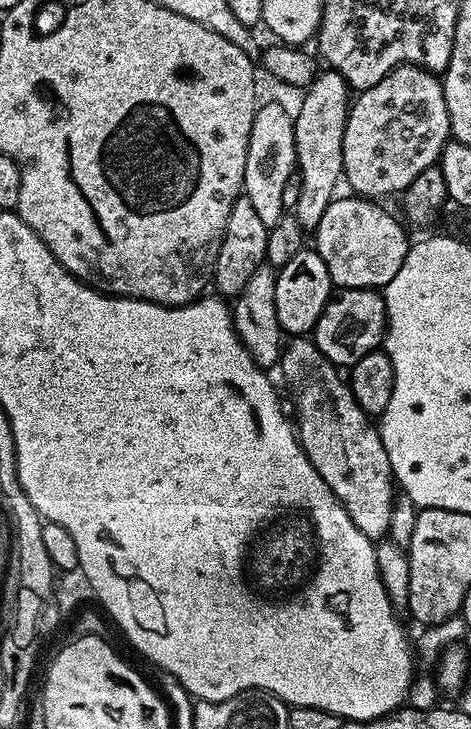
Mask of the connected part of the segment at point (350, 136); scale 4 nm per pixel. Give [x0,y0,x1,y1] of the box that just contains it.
[342,64,452,198]

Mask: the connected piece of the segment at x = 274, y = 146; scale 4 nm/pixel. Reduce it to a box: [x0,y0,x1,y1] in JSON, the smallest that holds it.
[243,103,297,228]

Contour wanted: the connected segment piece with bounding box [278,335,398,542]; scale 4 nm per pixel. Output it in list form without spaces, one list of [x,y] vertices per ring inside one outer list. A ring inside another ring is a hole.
[[[307,335],[289,339],[287,343],[283,345],[280,354],[278,363],[278,371],[279,370],[288,380],[300,380],[296,384],[296,416],[294,412],[294,424],[298,429],[298,439],[300,445],[304,448],[304,453],[310,458],[310,462],[318,470],[318,474],[322,474],[322,478],[328,483],[330,490],[334,490],[334,494],[342,502],[346,514],[350,514],[350,518],[354,518],[354,524],[358,526],[358,530],[362,530],[362,534],[366,534],[366,538],[370,538],[374,542],[387,537],[388,527],[390,526],[390,516],[392,514],[392,501],[395,500],[398,495],[398,488],[394,483],[390,458],[386,458],[386,446],[382,446],[382,442],[380,441],[380,429],[374,423],[373,417],[359,408],[359,404],[355,401],[355,396],[346,383],[345,377],[343,375],[340,377],[339,374],[336,373],[339,372],[337,365],[332,364],[322,355],[318,350],[315,339],[309,338]]]

